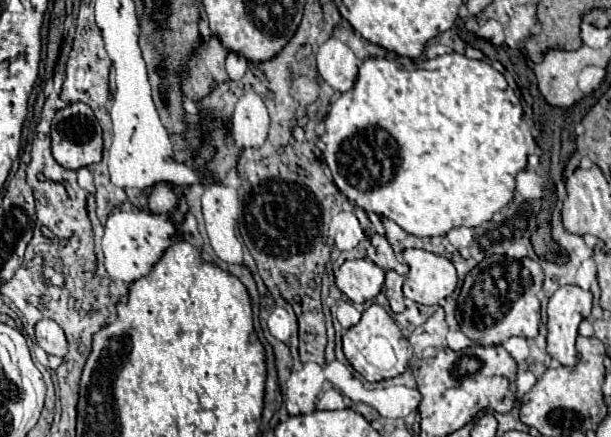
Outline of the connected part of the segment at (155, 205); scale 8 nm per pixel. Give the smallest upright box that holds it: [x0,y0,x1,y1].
[148,183,176,213]

